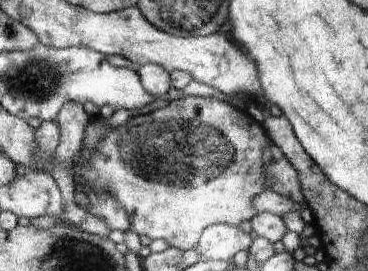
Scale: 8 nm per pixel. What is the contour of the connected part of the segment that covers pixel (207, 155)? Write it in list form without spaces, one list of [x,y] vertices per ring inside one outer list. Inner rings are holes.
[[[193,93],[109,129],[89,160],[81,160],[81,154],[73,158],[71,176],[95,192],[117,198],[130,216],[129,231],[149,236],[151,240],[161,238],[179,250],[193,250],[209,225],[217,222],[239,227],[257,214],[253,200],[267,189],[263,150],[269,146],[270,139],[255,112],[231,106],[215,96],[196,97]]]

